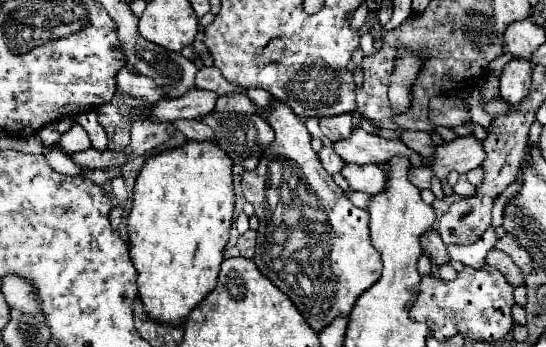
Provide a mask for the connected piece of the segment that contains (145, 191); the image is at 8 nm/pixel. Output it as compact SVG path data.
M186 141L182 147L148 157L138 173L132 211L128 215L130 259L138 271L138 295L144 301L146 313L160 323L180 325L216 287L235 215L232 166L233 161L214 141Z

